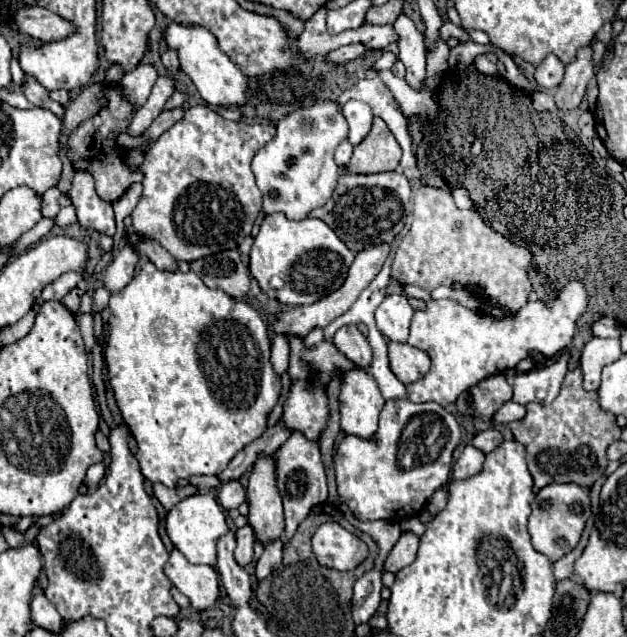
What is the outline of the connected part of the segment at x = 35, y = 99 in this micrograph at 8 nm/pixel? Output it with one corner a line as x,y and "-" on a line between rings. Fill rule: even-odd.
25,76
25,84
23,84
21,92
25,94
25,98
27,98
33,106
37,106
37,108
45,108
45,110
51,110
57,118
63,118
65,108
63,108
59,102
51,100
49,92
47,92
47,90
45,90
35,78

